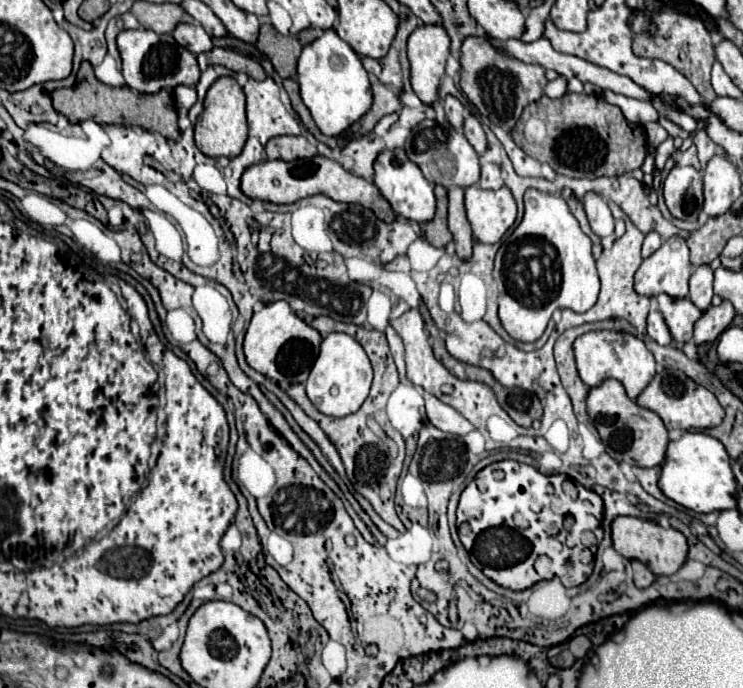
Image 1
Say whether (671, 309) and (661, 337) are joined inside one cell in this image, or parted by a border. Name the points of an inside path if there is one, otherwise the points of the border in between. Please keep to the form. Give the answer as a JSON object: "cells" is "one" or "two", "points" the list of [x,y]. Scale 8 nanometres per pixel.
{"cells":"two","points":[[656,297],[658,302],[658,309],[664,316],[665,322],[669,327],[672,339],[674,340],[674,344]]}

